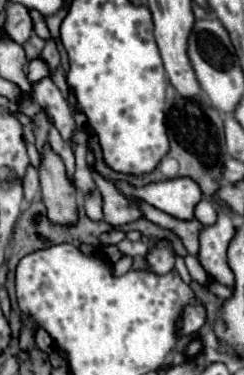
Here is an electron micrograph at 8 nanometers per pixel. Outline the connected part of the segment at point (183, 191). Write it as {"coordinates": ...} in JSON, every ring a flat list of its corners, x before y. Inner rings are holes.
{"coordinates":[[187,177,149,183,145,187,121,185,121,183,117,183,117,187,123,195,143,199,145,203,153,205,155,209,159,209,175,219,181,219,181,221,195,219,195,205,203,199,199,185,195,185,195,181,191,181]]}

